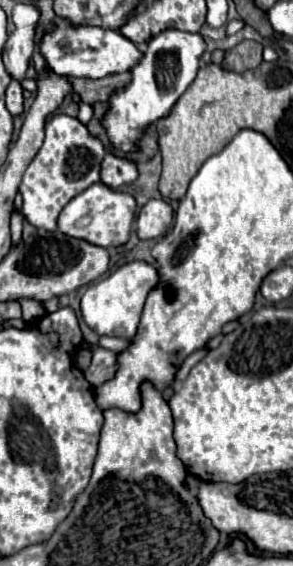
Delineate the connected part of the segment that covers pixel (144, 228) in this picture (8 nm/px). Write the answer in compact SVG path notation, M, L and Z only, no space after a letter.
M164 199L148 201L138 215L138 237L158 239L162 237L174 221L174 211Z

